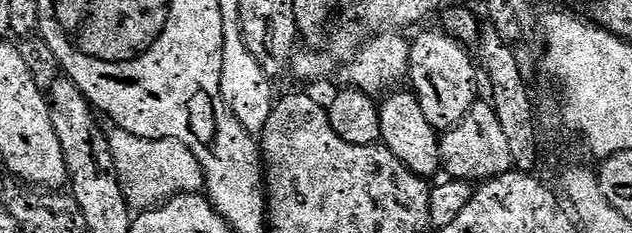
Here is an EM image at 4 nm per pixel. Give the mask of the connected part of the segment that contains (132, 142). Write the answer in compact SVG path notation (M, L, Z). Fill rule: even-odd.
M111 129L108 134L110 151L126 202L135 211L154 210L178 197L178 153L176 140L148 140L132 136L127 130Z

